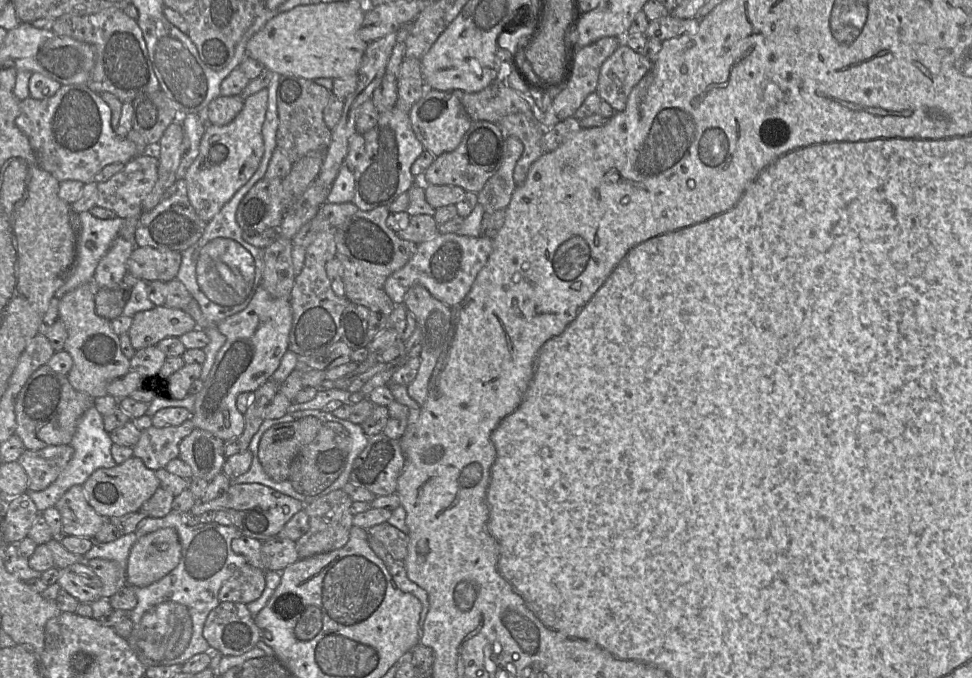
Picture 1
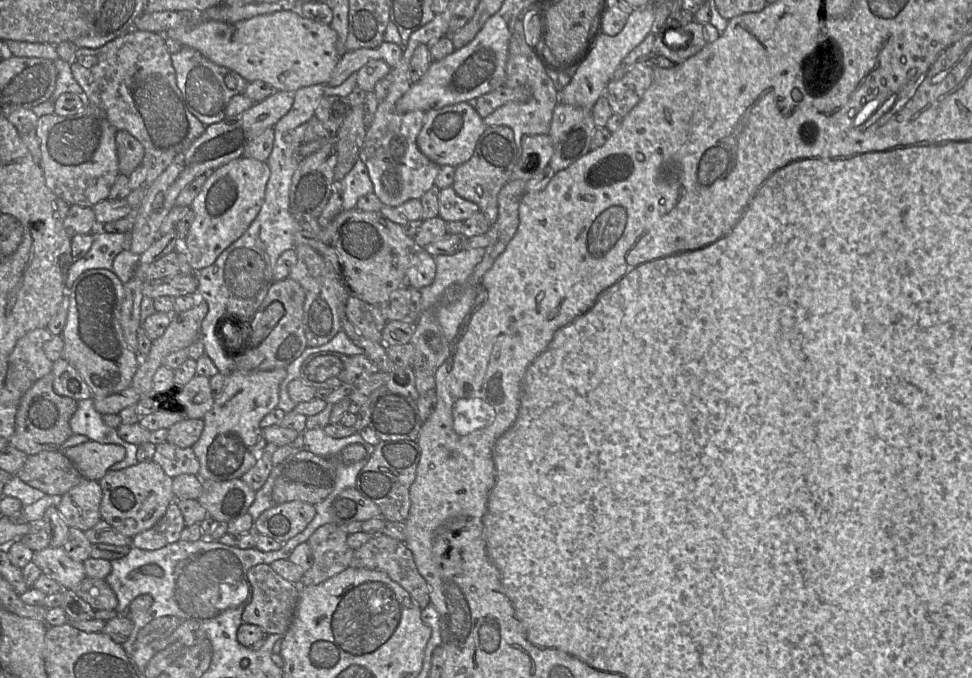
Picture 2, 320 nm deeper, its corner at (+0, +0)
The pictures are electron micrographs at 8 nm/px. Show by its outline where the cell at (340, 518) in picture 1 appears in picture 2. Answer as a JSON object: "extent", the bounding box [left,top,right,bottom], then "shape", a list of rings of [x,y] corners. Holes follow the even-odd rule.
{"extent":[300,522,354,587],"shape":[[[333,522],[322,525],[310,536],[313,565],[303,574],[300,587],[321,584],[351,567],[354,550],[348,545],[347,537]]]}

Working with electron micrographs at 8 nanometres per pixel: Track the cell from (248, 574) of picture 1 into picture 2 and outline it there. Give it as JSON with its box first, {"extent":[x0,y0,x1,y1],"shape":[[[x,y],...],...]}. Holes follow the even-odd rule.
{"extent":[243,564,300,635],"shape":[[[258,564],[250,568],[247,575],[251,585],[251,599],[243,609],[243,623],[259,626],[267,635],[284,635],[296,614],[300,596],[299,585],[282,578],[268,564]]]}

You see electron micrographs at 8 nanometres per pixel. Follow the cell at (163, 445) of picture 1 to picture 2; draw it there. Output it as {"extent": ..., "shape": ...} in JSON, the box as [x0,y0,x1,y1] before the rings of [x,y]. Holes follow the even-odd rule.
{"extent":[153,441,200,478],"shape":[[[167,441],[155,445],[153,461],[159,464],[168,476],[171,478],[181,474],[198,476],[200,463],[192,447],[181,448]]]}

